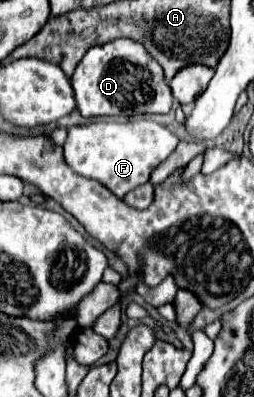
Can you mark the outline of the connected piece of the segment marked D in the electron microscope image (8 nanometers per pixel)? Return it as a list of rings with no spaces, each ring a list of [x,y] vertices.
[[[116,39],[88,49],[72,75],[72,89],[82,117],[98,115],[142,115],[142,113],[168,113],[174,97],[164,79],[158,61],[136,41]]]

